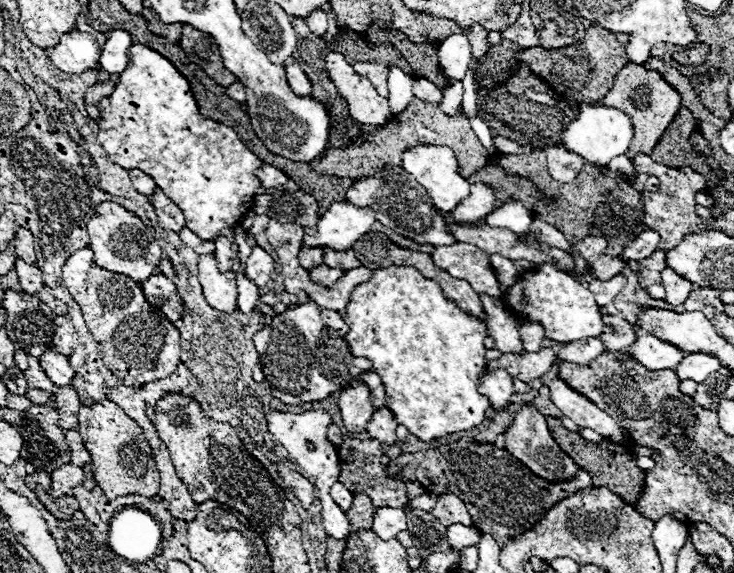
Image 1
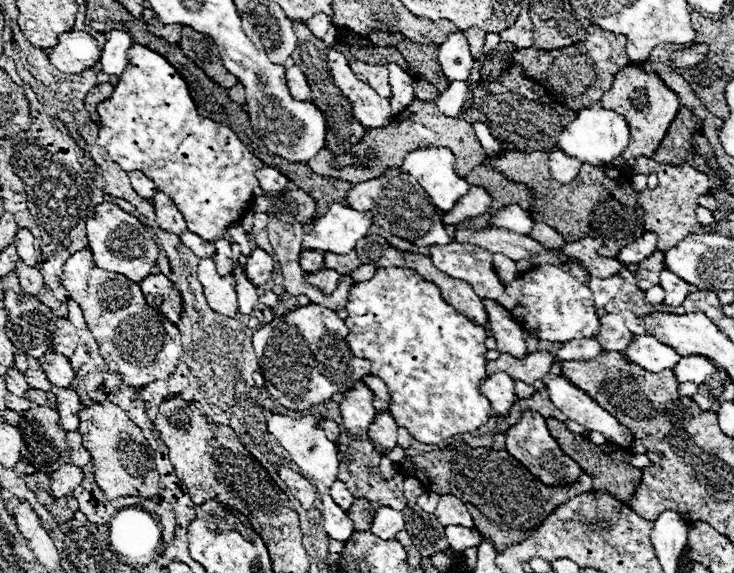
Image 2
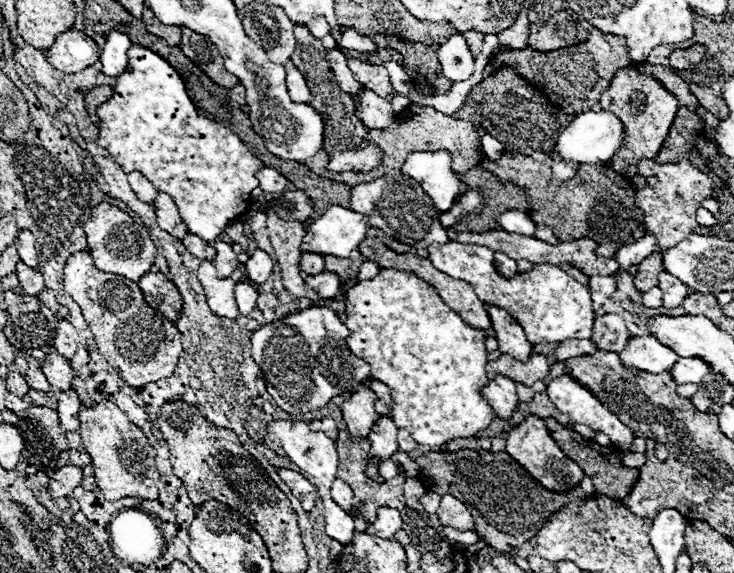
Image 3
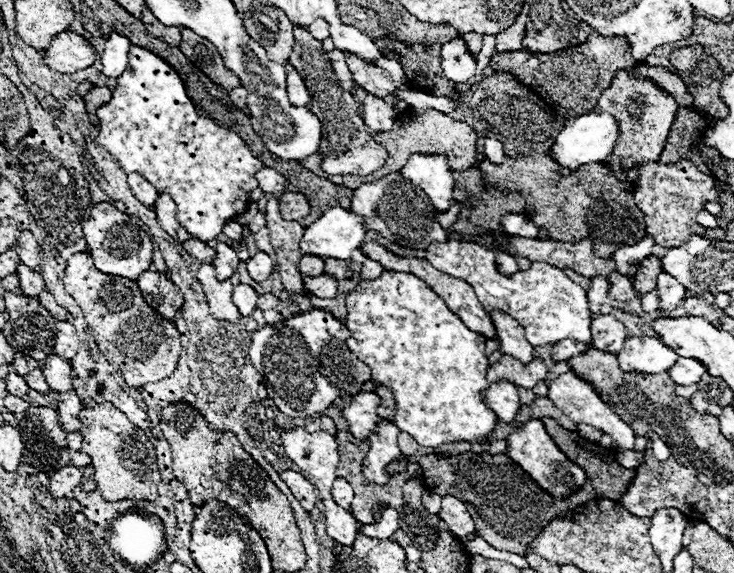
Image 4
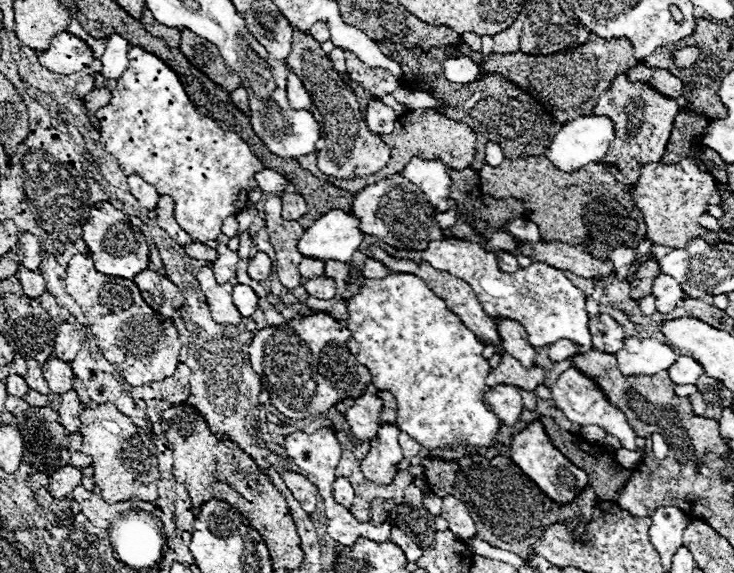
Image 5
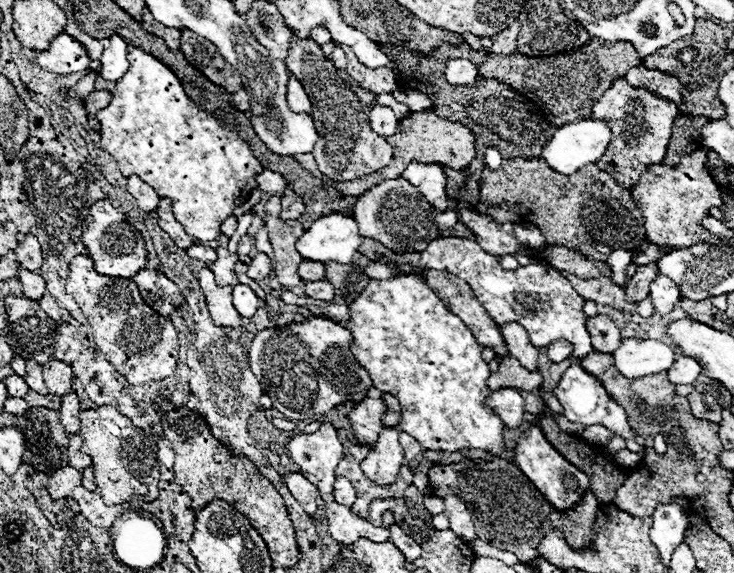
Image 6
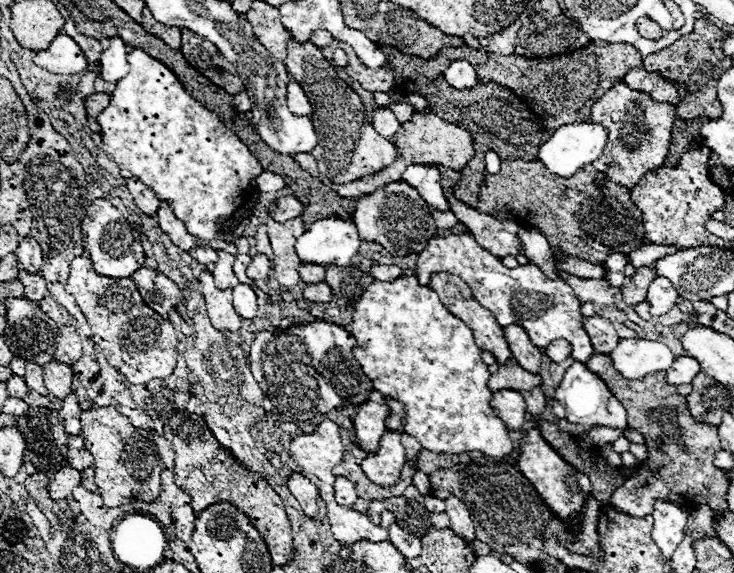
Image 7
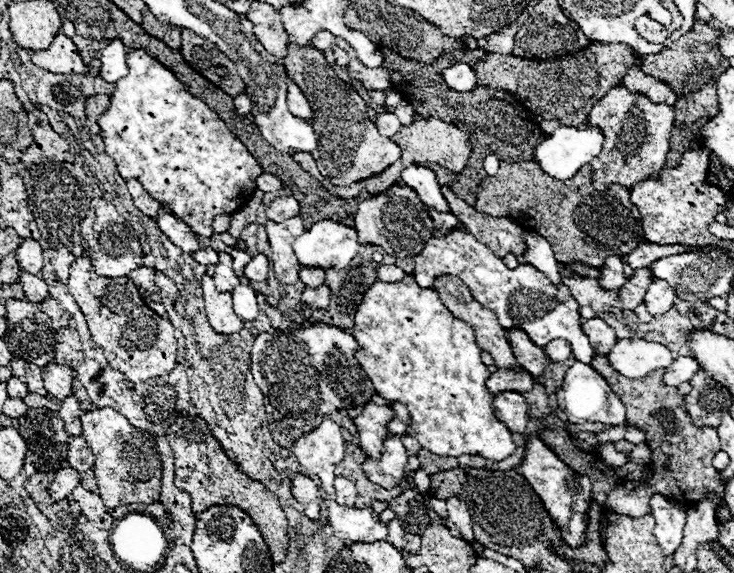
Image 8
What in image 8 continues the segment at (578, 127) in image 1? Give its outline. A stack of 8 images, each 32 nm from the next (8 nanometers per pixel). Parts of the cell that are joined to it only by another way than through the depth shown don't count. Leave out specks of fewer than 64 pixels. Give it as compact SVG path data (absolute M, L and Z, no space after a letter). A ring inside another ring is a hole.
M562 126L556 128L546 140L542 140L536 150L534 150L534 160L536 164L542 168L542 172L546 172L548 176L556 178L556 180L568 180L572 178L584 164L588 164L592 158L596 158L602 150L602 132L598 132L598 128L590 128L590 126L580 126L580 128L572 128L572 126Z

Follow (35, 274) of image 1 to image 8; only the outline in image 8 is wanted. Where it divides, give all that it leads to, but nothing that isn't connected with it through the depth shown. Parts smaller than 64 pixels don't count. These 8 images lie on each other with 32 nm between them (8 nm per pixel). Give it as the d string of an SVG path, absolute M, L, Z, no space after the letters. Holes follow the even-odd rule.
M20 272L20 284L24 286L26 290L26 300L32 300L34 304L40 304L46 296L48 296L48 286L42 278L38 276L32 276L28 272Z

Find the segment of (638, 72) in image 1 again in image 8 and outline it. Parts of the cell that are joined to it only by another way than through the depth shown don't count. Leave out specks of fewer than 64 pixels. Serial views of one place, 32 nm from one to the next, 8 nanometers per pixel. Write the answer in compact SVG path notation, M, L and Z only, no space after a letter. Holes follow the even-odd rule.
M622 84L612 88L588 114L588 126L598 126L602 136L604 136L604 148L596 160L590 162L592 166L592 184L596 190L608 188L608 184L622 184L626 188L648 180L648 178L658 178L660 170L664 168L666 154L668 154L668 144L670 144L670 130L672 130L672 120L674 120L674 108L668 104L654 104L646 96L632 94L628 92Z

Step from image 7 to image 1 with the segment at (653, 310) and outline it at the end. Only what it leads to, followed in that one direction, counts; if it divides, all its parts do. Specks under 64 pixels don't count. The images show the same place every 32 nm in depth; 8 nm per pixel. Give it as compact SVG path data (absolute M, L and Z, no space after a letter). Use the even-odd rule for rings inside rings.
M664 268L664 272L660 274L662 278L662 286L666 290L666 302L668 304L684 304L684 300L688 298L688 294L692 292L692 284L688 280L684 280L682 276L676 276L676 272L672 272L670 268Z

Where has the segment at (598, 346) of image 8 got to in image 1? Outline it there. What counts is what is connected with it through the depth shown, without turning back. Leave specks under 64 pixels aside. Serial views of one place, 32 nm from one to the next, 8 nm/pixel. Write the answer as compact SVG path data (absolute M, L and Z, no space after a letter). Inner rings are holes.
M606 314L602 318L602 322L604 322L604 328L598 338L602 340L606 350L626 352L632 346L632 340L636 340L636 332L628 326L628 322L624 318Z

